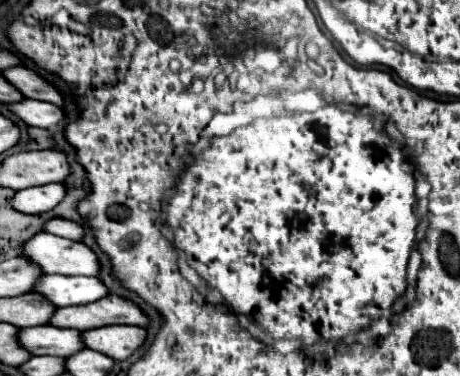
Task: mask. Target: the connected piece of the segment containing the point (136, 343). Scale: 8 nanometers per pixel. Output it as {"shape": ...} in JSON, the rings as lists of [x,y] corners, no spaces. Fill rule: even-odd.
{"shape":[[[103,326],[83,334],[87,348],[103,352],[115,360],[127,360],[147,340],[147,332],[141,326]]]}

